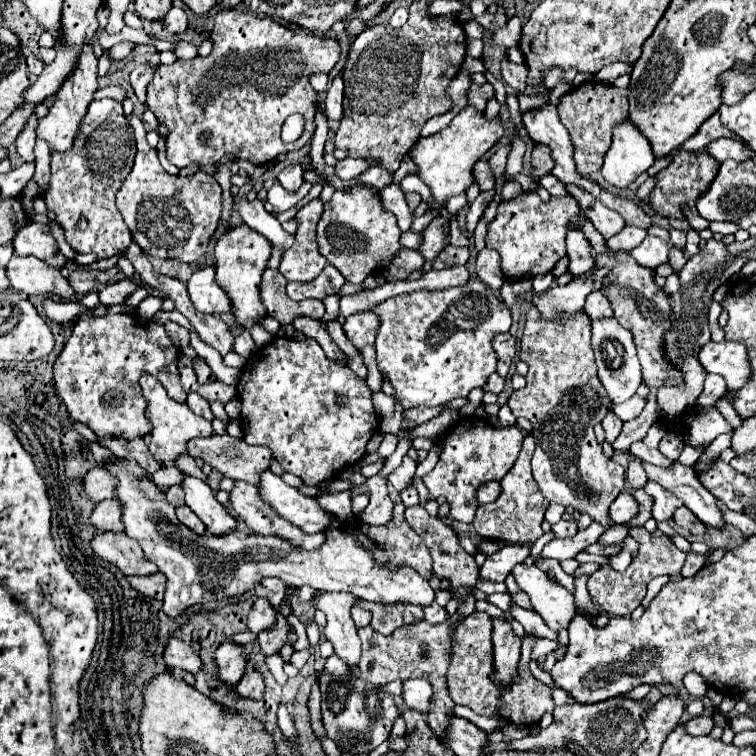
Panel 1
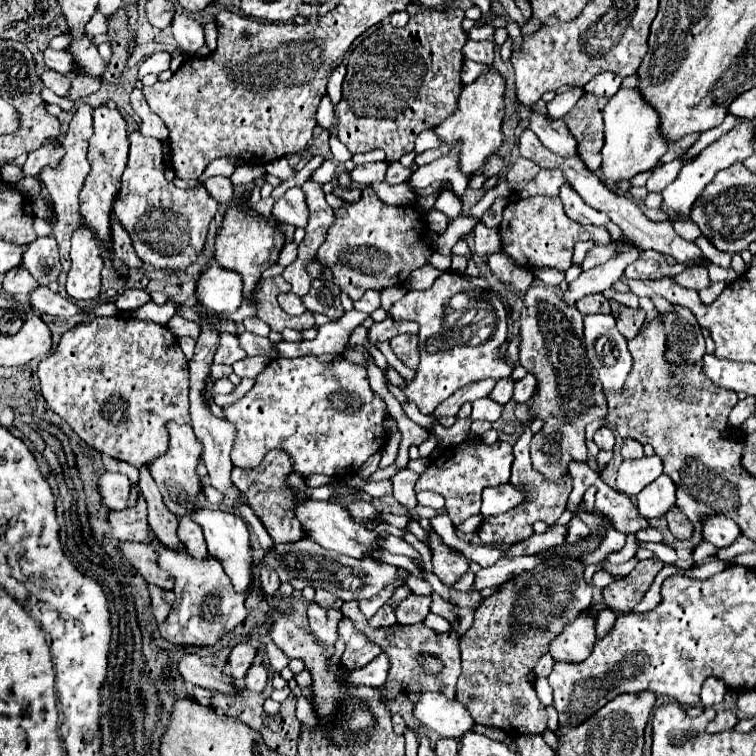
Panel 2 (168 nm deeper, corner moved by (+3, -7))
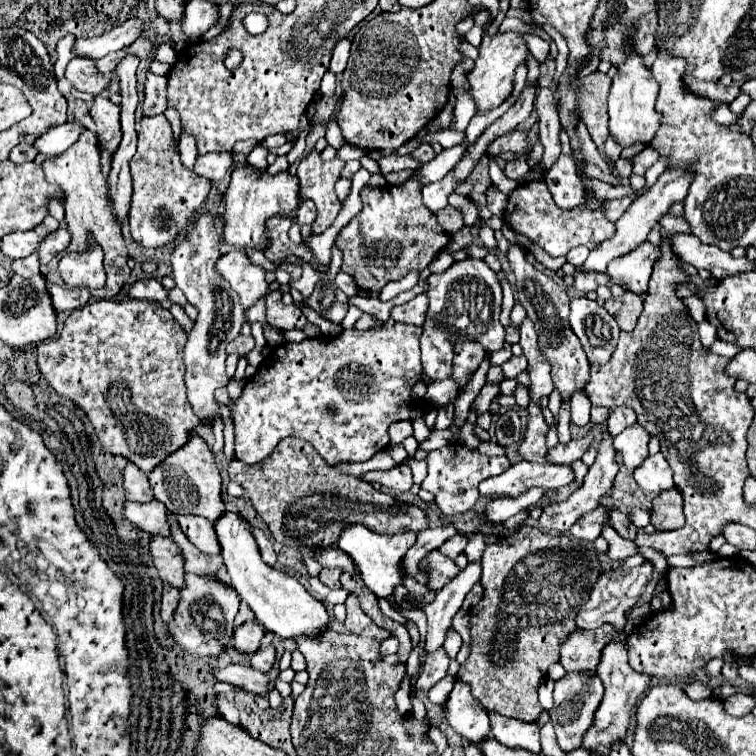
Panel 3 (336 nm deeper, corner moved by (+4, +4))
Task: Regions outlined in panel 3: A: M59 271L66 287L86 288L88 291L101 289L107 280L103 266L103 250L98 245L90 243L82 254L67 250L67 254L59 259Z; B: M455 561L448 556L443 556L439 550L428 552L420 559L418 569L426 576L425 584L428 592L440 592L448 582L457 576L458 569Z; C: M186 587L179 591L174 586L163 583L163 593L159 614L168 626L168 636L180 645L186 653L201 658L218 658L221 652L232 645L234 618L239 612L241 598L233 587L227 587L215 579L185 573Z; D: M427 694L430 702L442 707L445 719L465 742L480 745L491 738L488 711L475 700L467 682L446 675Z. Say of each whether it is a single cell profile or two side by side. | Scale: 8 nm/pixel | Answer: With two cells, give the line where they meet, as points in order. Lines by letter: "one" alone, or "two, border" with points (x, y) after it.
A: one
B: one
C: two, border (180, 591), (173, 618), (167, 624)
D: two, border (454, 679), (448, 694), (443, 709)

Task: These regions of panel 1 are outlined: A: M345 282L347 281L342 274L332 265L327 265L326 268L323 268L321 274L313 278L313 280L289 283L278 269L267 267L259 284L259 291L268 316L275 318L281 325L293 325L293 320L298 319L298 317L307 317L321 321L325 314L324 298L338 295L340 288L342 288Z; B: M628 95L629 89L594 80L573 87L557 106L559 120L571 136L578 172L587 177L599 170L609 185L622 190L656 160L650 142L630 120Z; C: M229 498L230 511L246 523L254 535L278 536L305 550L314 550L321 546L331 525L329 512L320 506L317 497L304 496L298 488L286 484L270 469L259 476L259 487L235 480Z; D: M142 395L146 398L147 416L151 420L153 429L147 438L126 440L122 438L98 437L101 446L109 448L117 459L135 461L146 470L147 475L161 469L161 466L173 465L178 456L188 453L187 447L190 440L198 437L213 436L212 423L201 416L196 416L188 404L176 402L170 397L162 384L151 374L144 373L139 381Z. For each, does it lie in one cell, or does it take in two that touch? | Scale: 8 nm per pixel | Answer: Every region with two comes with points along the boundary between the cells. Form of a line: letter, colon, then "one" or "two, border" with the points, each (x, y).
A: two, border (287, 282), (286, 294), (291, 299), (299, 301), (306, 298), (316, 298), (322, 301)
B: two, border (628, 117), (620, 120), (613, 128), (611, 143), (603, 155), (599, 170)
C: two, border (257, 487), (256, 489), (262, 499), (277, 514), (299, 527), (305, 533), (324, 533)
D: two, border (146, 438), (145, 442), (150, 454), (161, 465)

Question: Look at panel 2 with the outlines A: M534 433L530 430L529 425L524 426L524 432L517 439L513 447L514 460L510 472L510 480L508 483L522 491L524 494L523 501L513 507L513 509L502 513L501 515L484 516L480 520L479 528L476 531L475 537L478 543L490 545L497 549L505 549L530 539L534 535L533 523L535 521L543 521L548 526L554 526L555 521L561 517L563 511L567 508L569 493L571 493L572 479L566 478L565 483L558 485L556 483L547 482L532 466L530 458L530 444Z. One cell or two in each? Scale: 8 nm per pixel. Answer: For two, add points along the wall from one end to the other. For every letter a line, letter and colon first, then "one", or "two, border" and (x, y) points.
A: one

